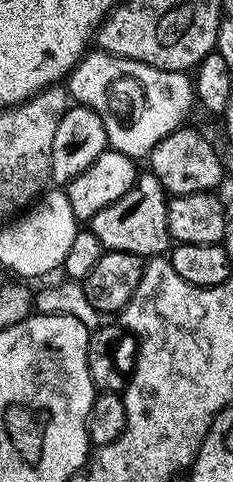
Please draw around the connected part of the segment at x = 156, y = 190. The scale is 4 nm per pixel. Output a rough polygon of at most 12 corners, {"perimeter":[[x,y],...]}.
{"perimeter":[[140,173],[90,218],[104,251],[144,260],[173,246],[168,192]]}

